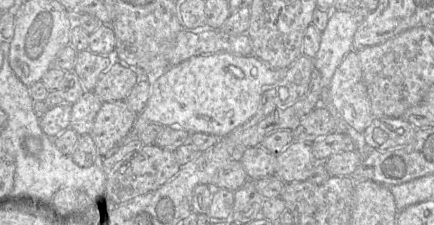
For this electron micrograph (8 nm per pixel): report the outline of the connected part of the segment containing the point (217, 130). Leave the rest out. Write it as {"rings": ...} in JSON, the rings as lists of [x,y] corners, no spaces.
{"rings":[[[217,52],[191,57],[163,74],[149,77],[151,93],[146,107],[118,145],[138,139],[139,132],[150,123],[223,138],[257,113],[266,87],[282,79],[284,73],[285,70],[270,68],[255,55]]]}

